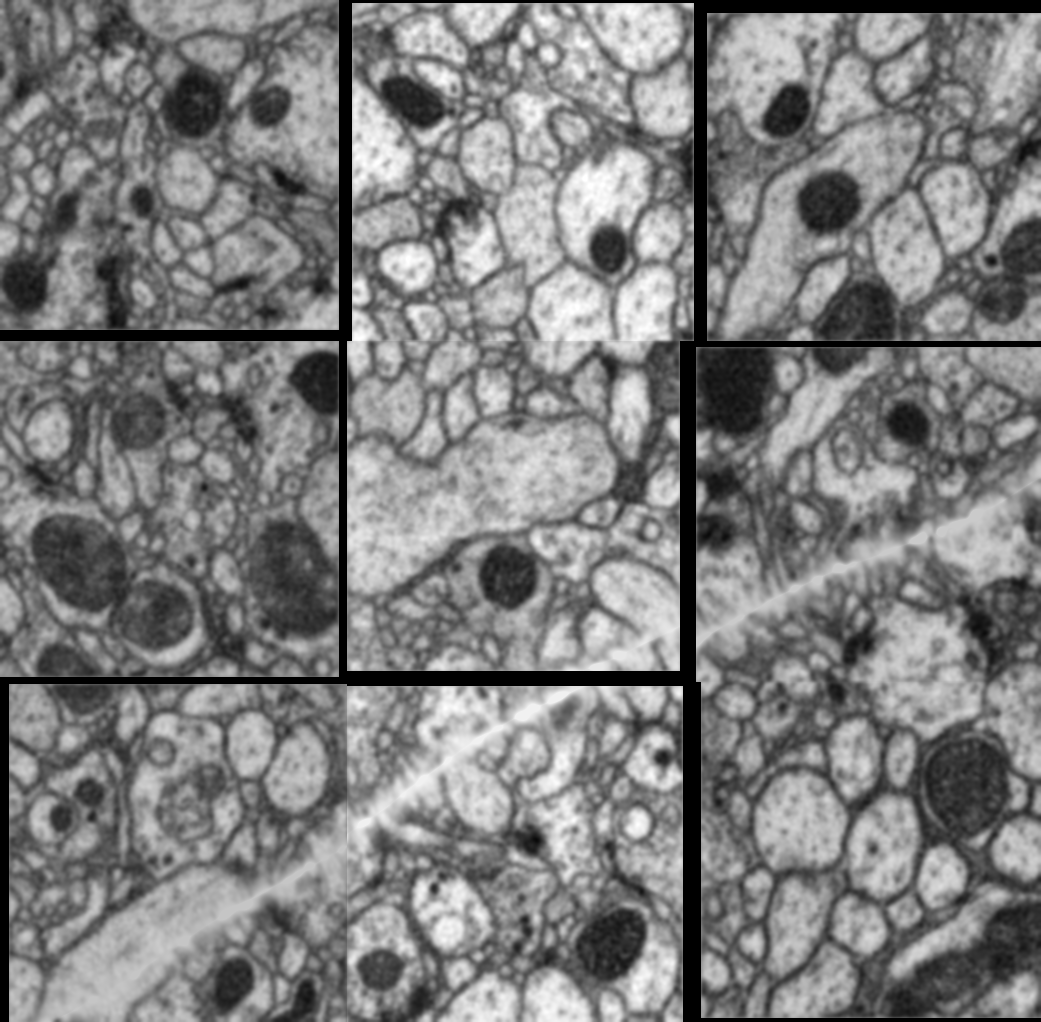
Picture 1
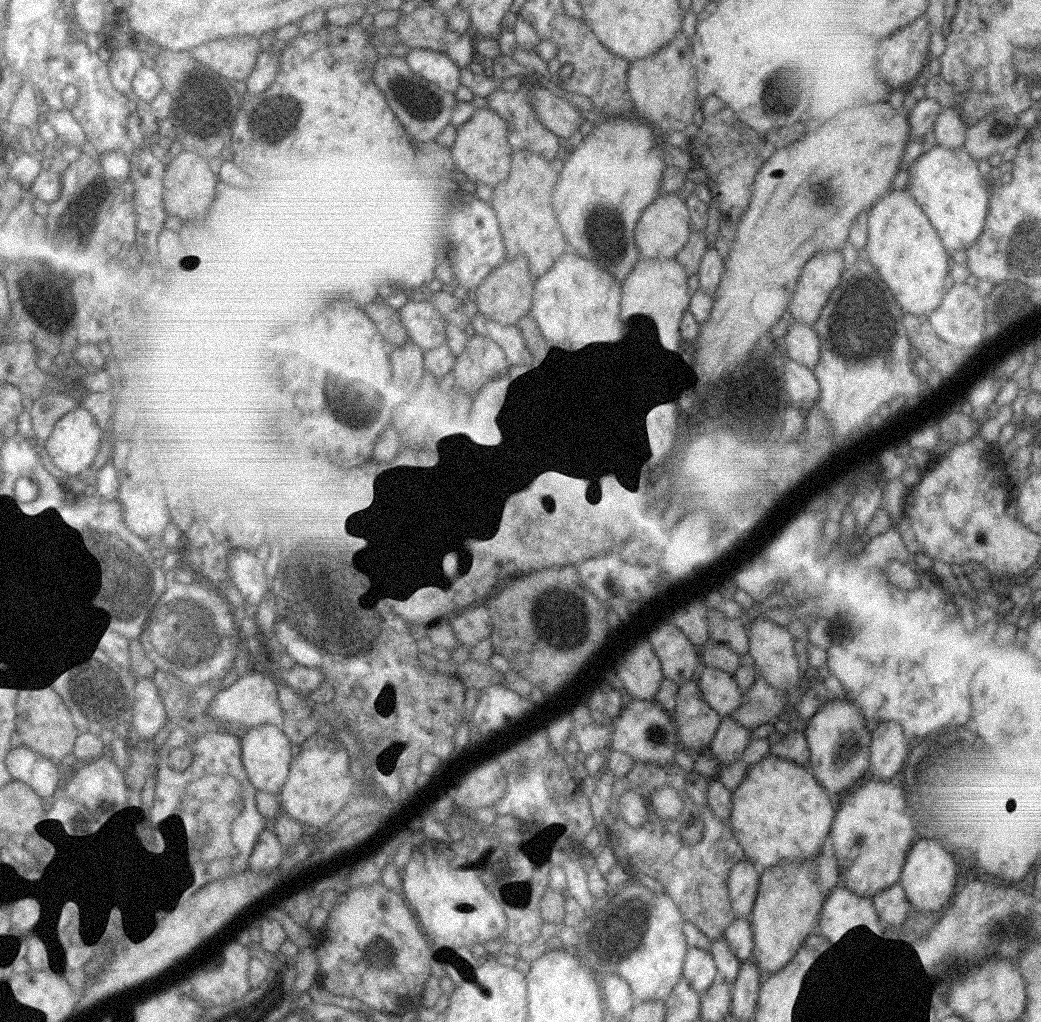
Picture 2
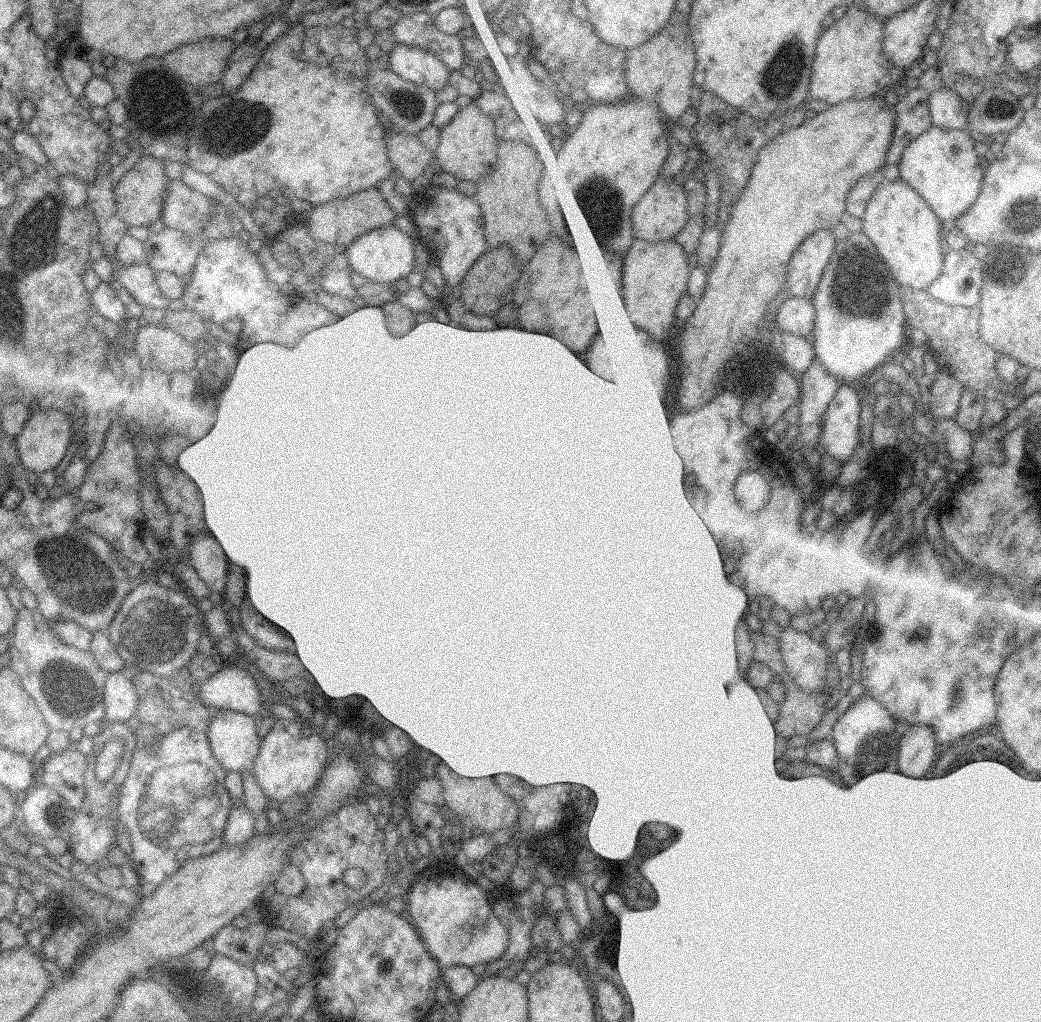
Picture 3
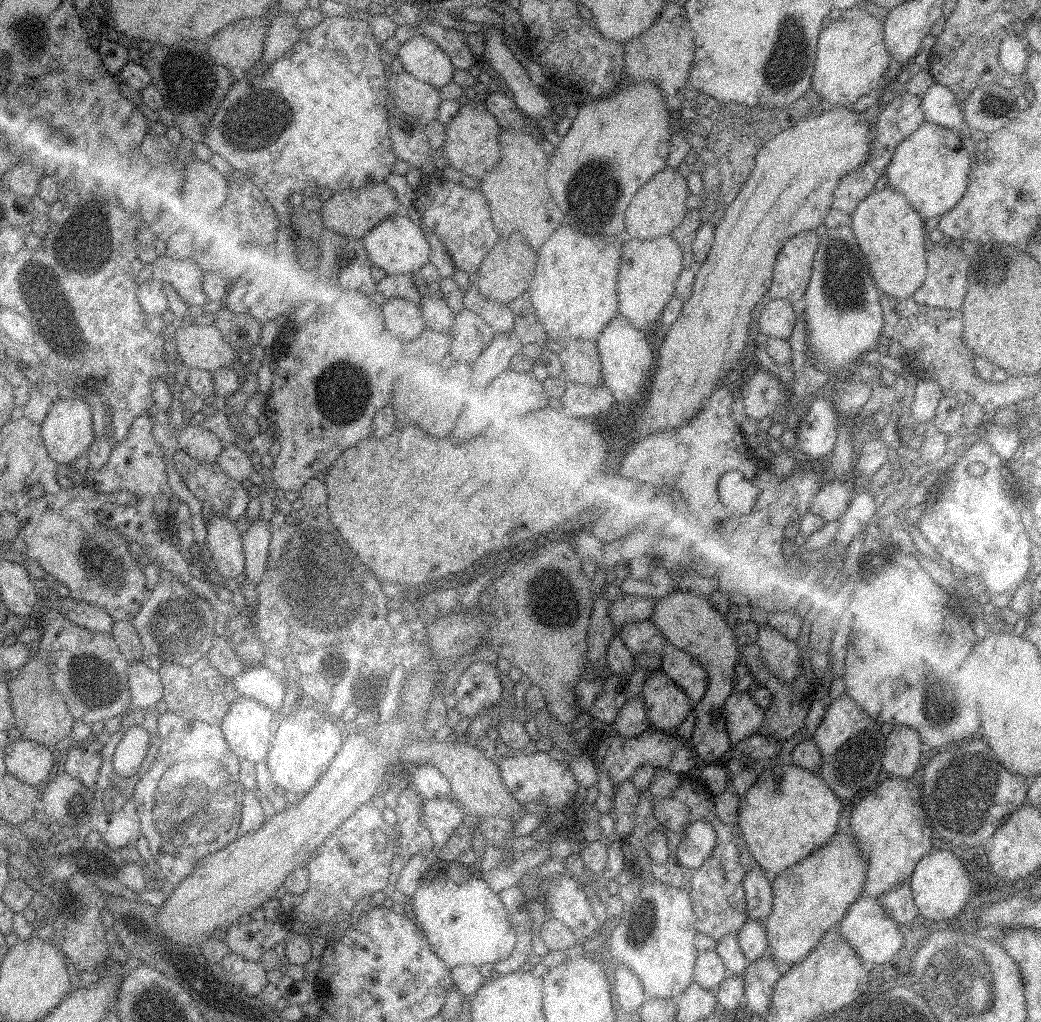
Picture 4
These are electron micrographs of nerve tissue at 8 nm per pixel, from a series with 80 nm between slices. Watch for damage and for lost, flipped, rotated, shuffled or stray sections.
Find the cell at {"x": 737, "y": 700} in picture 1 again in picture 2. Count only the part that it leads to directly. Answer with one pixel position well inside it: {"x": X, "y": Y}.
{"x": 720, "y": 691}

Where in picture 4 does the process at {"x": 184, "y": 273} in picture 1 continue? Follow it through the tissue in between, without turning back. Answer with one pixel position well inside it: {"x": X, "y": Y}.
{"x": 185, "y": 275}

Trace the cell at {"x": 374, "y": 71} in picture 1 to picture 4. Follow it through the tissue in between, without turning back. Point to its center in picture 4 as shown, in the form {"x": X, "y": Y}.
{"x": 412, "y": 96}

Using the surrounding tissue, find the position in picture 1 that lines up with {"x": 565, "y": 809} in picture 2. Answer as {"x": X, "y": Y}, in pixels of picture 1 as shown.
{"x": 568, "y": 827}

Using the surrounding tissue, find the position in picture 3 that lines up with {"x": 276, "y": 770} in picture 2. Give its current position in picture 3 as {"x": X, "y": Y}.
{"x": 247, "y": 757}

